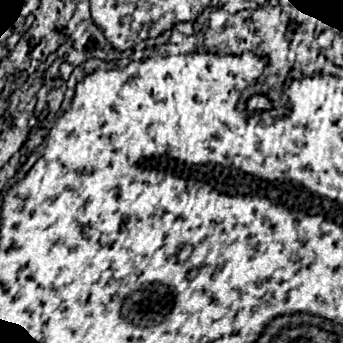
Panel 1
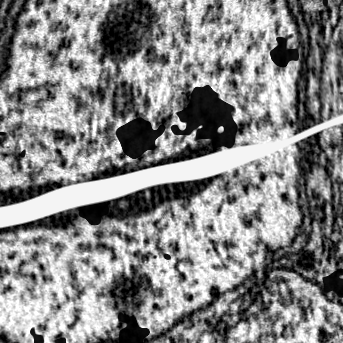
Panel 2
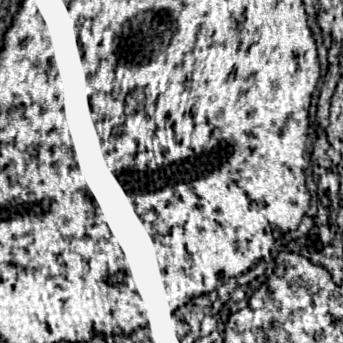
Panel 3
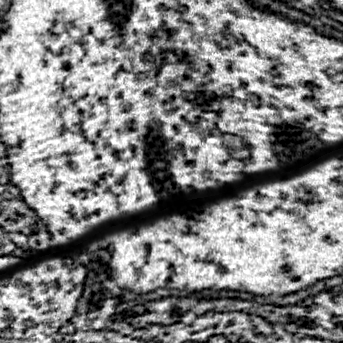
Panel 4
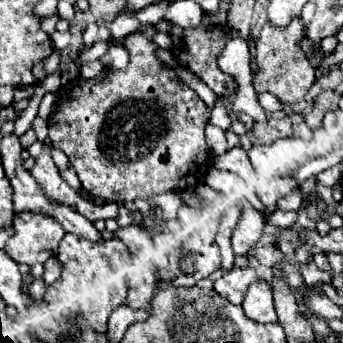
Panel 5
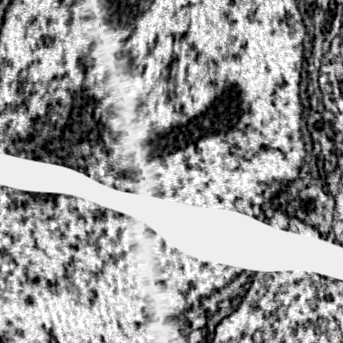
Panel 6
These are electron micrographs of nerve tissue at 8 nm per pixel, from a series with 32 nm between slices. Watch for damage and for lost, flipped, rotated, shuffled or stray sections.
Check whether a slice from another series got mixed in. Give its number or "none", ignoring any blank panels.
5

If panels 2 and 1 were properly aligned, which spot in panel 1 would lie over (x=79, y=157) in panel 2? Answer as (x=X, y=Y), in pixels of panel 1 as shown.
(x=248, y=220)

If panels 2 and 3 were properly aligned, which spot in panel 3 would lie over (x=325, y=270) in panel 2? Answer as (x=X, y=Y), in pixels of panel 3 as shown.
(x=332, y=253)

